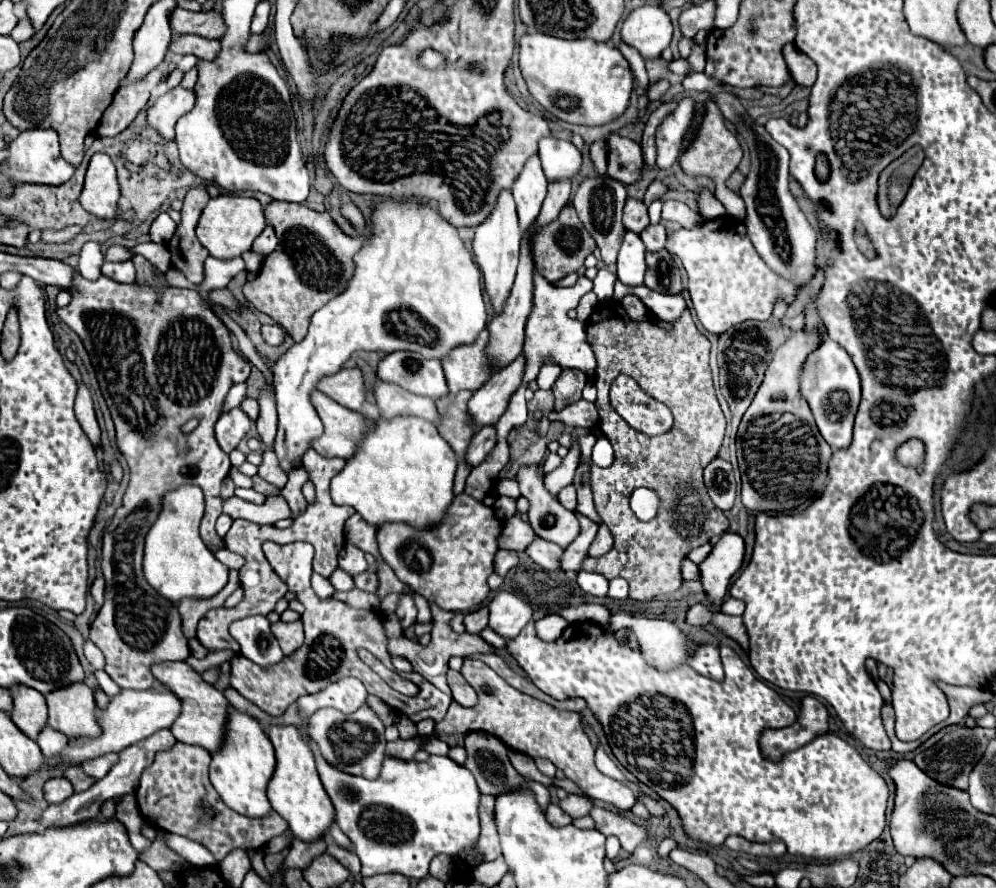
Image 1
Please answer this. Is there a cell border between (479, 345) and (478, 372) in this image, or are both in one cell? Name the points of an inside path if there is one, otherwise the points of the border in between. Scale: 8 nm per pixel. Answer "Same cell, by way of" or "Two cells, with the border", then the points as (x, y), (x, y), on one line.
Same cell, by way of (477, 359)

